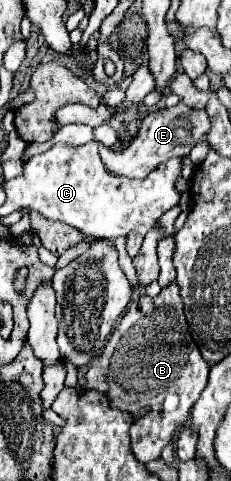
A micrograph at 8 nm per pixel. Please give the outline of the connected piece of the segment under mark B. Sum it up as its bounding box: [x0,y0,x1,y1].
[85,284,209,462]

